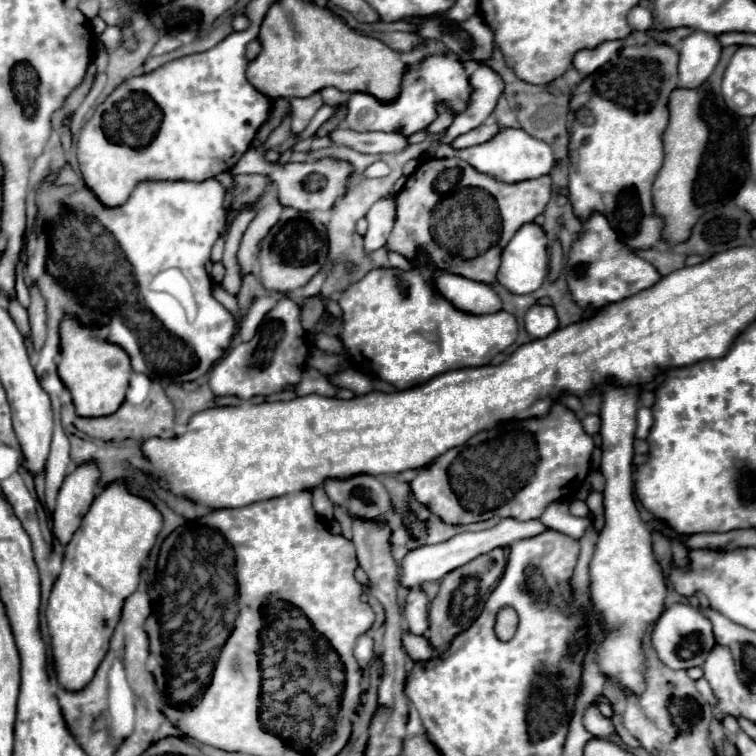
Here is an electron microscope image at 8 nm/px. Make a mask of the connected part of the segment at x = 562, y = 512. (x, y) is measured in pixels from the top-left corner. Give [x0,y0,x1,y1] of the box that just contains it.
[540,501,590,539]

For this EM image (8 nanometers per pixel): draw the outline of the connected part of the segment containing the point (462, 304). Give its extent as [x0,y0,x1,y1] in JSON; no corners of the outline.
[436,273,502,313]

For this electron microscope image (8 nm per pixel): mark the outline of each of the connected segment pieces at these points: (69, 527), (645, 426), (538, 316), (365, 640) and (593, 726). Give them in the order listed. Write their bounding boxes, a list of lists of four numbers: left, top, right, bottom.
[[52,463,100,545],[636,407,652,439],[524,305,558,339],[354,633,374,667],[584,707,616,739]]

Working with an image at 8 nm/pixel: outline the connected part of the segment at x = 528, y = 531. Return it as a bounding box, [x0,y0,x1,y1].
[400,519,546,589]

